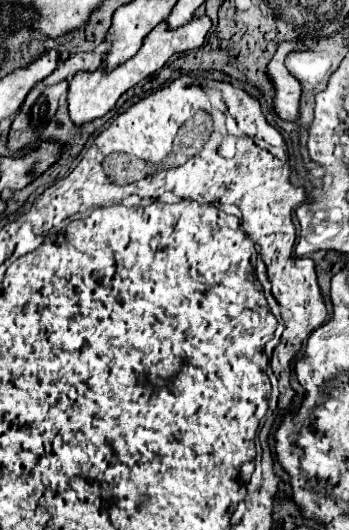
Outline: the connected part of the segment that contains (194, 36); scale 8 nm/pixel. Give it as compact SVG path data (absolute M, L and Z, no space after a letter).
M198 16L194 20L190 20L188 24L180 26L180 28L168 28L168 22L162 20L150 34L148 38L144 40L142 48L138 50L138 54L116 66L112 72L106 72L104 68L98 68L94 72L78 72L72 80L70 80L70 88L68 88L68 110L70 110L70 118L74 120L74 124L84 124L84 122L90 122L94 118L100 118L104 116L106 112L110 112L116 104L116 100L132 86L136 86L140 80L152 76L154 72L158 72L172 54L178 54L178 52L188 52L188 50L194 50L194 48L200 48L206 40L206 34L210 30L212 22L208 16Z

